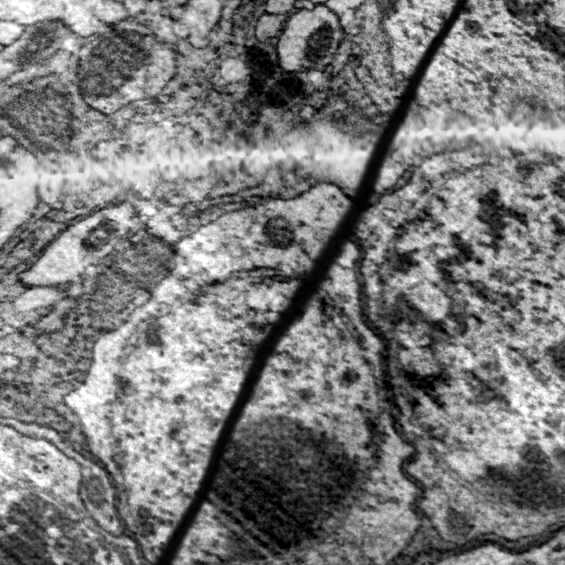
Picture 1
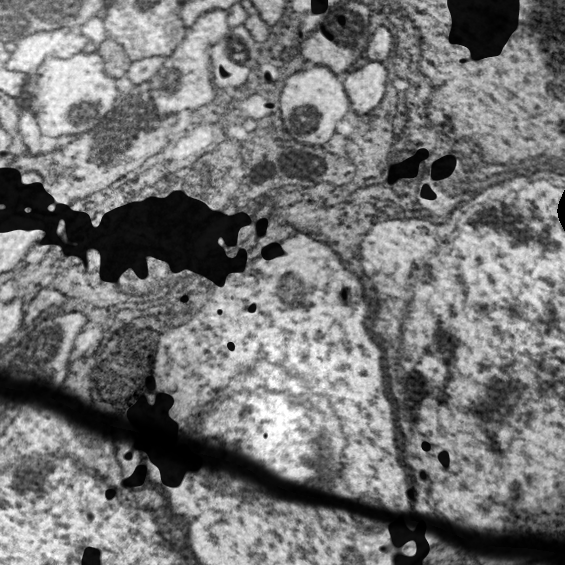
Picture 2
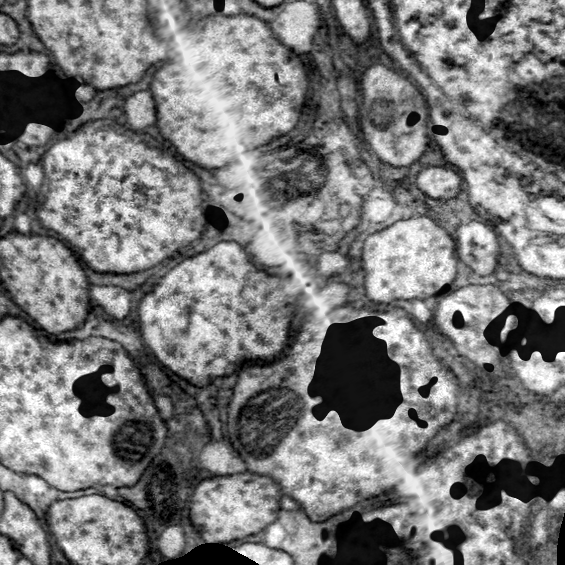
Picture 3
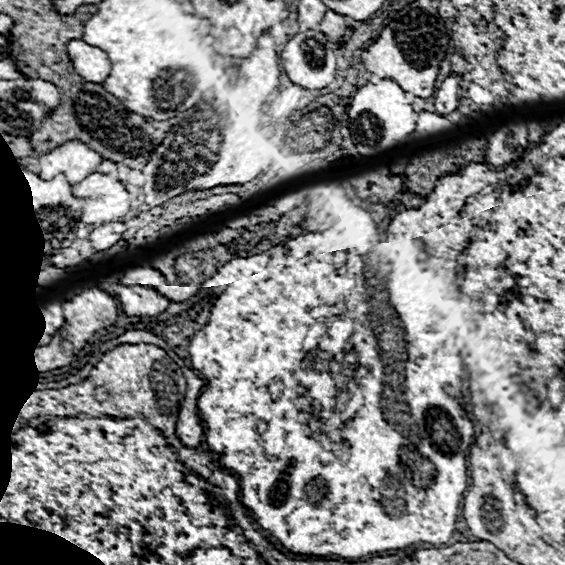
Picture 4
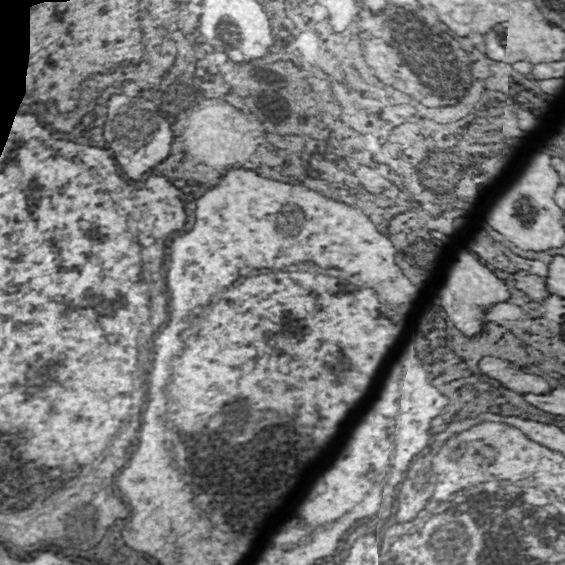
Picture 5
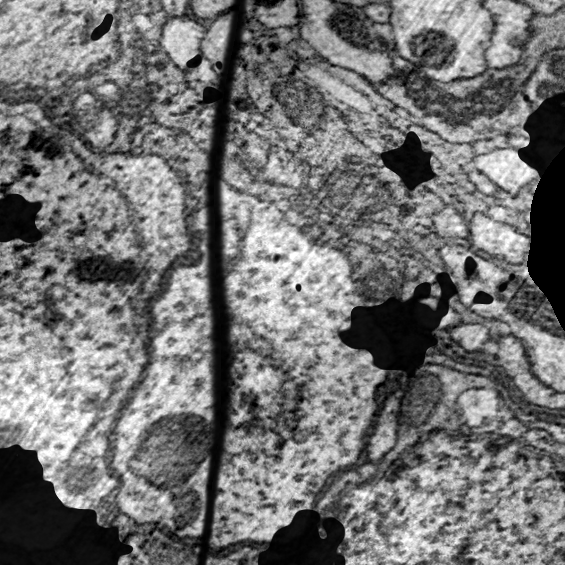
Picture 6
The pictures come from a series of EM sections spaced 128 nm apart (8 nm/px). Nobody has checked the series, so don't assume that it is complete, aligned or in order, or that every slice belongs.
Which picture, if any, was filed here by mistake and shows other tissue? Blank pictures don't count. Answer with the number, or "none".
3

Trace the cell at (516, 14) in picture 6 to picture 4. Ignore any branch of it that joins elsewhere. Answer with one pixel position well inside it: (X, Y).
(91, 64)

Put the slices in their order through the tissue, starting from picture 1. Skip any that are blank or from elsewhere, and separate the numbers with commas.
1, 5, 2, 6, 4

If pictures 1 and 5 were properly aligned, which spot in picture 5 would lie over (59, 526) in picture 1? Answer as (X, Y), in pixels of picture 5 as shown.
(465, 522)

